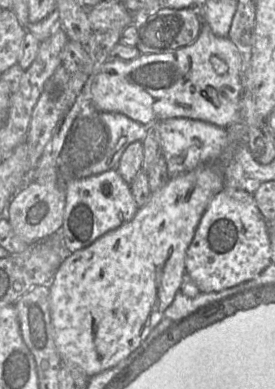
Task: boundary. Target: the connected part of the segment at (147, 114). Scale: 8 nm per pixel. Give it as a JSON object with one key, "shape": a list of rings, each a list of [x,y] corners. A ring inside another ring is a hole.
{"shape":[[[205,21],[202,22],[199,36],[190,45],[167,53],[140,54],[139,57],[130,61],[108,59],[94,75],[90,102],[99,111],[121,113],[145,126],[154,121],[184,117],[226,128],[239,117],[242,96],[241,65],[242,59],[236,45],[228,36],[215,35]],[[212,56],[218,56],[227,64],[225,74],[216,72],[211,63]]]}

